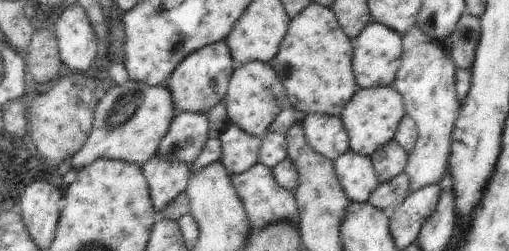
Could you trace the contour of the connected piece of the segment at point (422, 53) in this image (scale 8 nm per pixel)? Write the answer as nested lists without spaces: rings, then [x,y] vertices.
[[[414,25],[402,35],[401,65],[391,87],[397,89],[403,97],[405,113],[412,117],[417,128],[417,143],[408,154],[404,172],[409,175],[409,189],[399,197],[396,204],[401,205],[411,193],[428,185],[441,183],[447,175],[447,161],[451,153],[451,137],[461,104],[456,95],[455,73],[457,65],[453,63],[451,52],[443,44],[427,37],[421,27]]]

